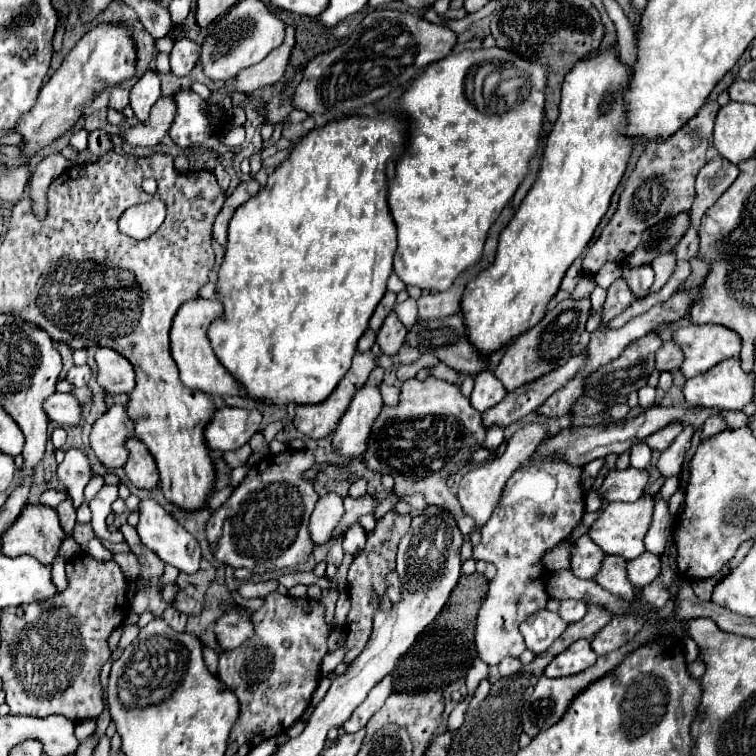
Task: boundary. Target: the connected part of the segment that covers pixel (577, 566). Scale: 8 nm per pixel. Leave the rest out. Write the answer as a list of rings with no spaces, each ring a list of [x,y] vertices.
[[[583,535],[575,541],[569,555],[573,575],[579,579],[593,579],[595,573],[601,569],[603,557],[603,551],[599,551],[599,547],[595,547],[595,543],[591,543],[587,535]]]

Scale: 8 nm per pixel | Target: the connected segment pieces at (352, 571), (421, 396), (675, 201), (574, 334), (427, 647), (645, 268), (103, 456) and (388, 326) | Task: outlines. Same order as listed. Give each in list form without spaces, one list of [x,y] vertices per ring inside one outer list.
[[[387,513],[375,527],[373,533],[367,537],[367,545],[363,551],[359,551],[349,567],[347,583],[349,583],[349,599],[351,599],[351,609],[347,613],[347,623],[345,623],[345,663],[351,663],[367,645],[367,639],[371,635],[373,627],[373,613],[379,609],[379,597],[385,595],[385,573],[395,569],[395,555],[397,555],[397,545],[401,537],[409,531],[411,515],[393,515]]]
[[[427,377],[423,381],[407,379],[401,385],[399,403],[395,407],[383,407],[371,425],[367,439],[367,451],[363,453],[363,463],[377,473],[389,473],[395,479],[393,495],[405,497],[411,493],[425,495],[429,505],[443,507],[453,513],[461,531],[465,531],[465,541],[473,533],[475,525],[469,515],[463,513],[459,499],[451,491],[443,489],[443,481],[459,467],[467,465],[467,457],[481,447],[485,439],[485,427],[481,425],[481,413],[475,411],[467,397],[461,395],[459,387]]]
[[[707,103],[703,109],[673,137],[665,141],[653,141],[647,145],[645,153],[639,157],[633,173],[629,175],[621,197],[619,207],[609,219],[607,227],[601,231],[599,239],[583,257],[583,271],[595,275],[607,261],[623,265],[631,253],[635,253],[641,243],[641,235],[647,227],[661,223],[667,217],[675,217],[683,211],[689,211],[695,199],[695,177],[699,169],[707,163],[707,139],[713,135],[713,121],[719,111],[719,105]]]
[[[589,299],[561,301],[555,309],[547,311],[547,315],[533,329],[529,329],[523,337],[519,335],[513,341],[513,345],[507,347],[507,351],[505,351],[501,363],[495,367],[493,375],[503,383],[503,387],[507,391],[515,391],[523,383],[535,381],[535,379],[551,373],[553,369],[561,367],[563,363],[567,363],[571,359],[573,347],[579,343],[579,337],[585,331],[585,323],[589,319],[589,313],[591,313]]]
[[[461,575],[455,591],[451,593],[451,599],[447,601],[447,607],[435,617],[435,623],[431,623],[411,645],[411,649],[397,661],[393,677],[393,693],[423,693],[431,687],[443,689],[451,677],[465,677],[475,651],[475,619],[477,611],[487,595],[487,581],[483,581],[483,575]]]
[[[637,265],[637,267],[623,267],[623,277],[627,279],[629,289],[635,293],[637,299],[643,299],[653,285],[653,269],[651,265]]]
[[[123,405],[109,407],[93,423],[89,437],[97,459],[109,469],[123,467],[127,461],[127,449],[123,449],[123,441],[133,431],[135,431],[135,423],[129,419],[127,409]]]
[[[391,311],[387,315],[387,319],[383,321],[379,333],[377,333],[377,345],[381,347],[381,351],[385,355],[397,355],[403,339],[407,335],[407,329],[403,327],[403,323],[397,319],[395,311]]]

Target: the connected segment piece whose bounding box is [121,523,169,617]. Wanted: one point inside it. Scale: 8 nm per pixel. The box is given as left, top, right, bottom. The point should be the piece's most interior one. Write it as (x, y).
(149, 598)

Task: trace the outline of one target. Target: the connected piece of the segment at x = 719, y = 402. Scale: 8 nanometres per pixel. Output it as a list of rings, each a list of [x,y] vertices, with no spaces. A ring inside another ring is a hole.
[[[725,359],[711,367],[711,371],[705,371],[701,375],[691,377],[685,387],[685,401],[691,407],[713,407],[713,409],[727,409],[727,411],[741,411],[751,399],[753,399],[753,375],[747,375],[739,367],[739,359]]]

